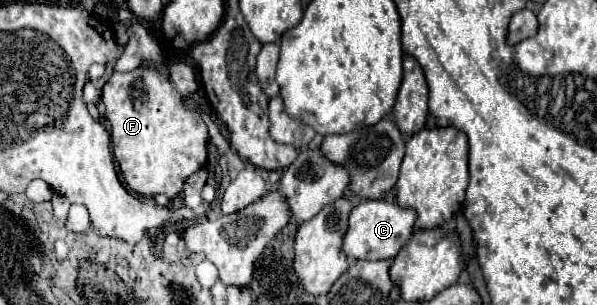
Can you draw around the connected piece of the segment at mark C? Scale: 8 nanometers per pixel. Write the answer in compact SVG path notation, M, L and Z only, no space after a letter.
M384 199L362 201L350 213L350 229L344 237L344 251L350 259L394 259L400 249L408 243L414 233L416 209L400 207L398 203L388 203Z

